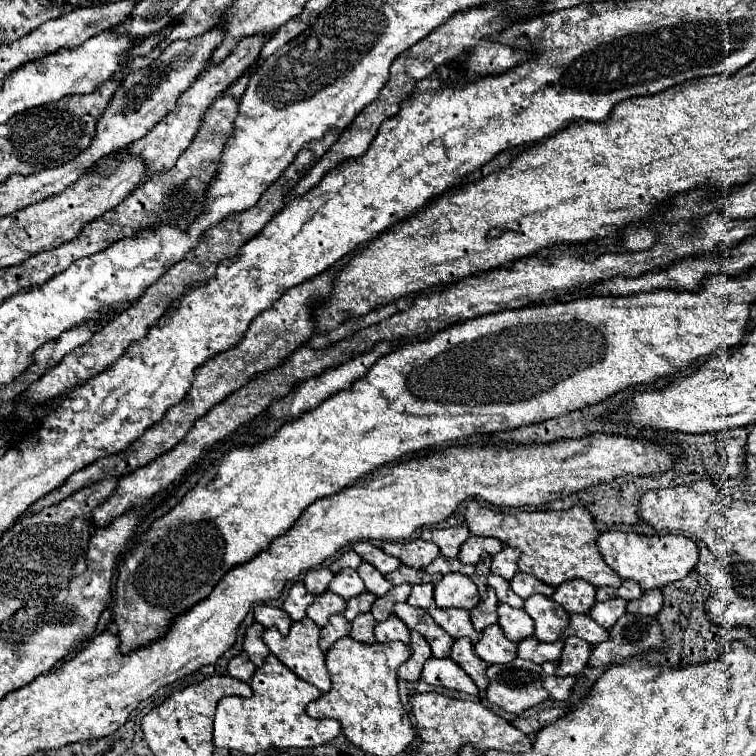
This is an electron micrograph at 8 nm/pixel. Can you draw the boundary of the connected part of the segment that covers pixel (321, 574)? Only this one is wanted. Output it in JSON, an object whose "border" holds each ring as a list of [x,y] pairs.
{"border":[[[323,567],[323,569],[311,569],[311,571],[307,571],[303,583],[305,583],[305,587],[307,587],[307,591],[311,595],[321,595],[321,593],[327,591],[331,579],[333,579],[333,573],[327,567]]]}

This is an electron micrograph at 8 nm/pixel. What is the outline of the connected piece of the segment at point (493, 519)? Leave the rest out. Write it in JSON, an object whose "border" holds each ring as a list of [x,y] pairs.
{"border":[[[473,499],[467,507],[465,521],[471,535],[489,535],[499,539],[503,545],[521,549],[519,571],[531,573],[551,587],[559,587],[561,583],[571,579],[585,579],[595,587],[611,585],[615,589],[621,587],[623,583],[617,577],[617,573],[611,567],[607,567],[599,551],[595,549],[599,531],[595,529],[593,517],[589,515],[589,511],[585,511],[585,507],[577,505],[563,513],[555,513],[555,511],[501,513],[501,511],[483,507],[479,505],[479,501]]]}

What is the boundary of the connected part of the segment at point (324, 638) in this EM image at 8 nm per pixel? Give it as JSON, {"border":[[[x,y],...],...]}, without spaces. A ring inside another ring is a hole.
{"border":[[[333,615],[329,619],[329,623],[321,629],[319,647],[323,651],[329,651],[335,645],[335,641],[341,639],[341,637],[345,637],[345,635],[349,635],[349,631],[351,631],[351,623],[343,615]]]}

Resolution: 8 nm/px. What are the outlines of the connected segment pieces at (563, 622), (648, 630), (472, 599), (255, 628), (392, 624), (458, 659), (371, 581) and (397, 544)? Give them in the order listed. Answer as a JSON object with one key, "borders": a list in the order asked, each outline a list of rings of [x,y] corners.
{"borders":[[[[533,595],[525,599],[523,609],[535,621],[533,635],[541,641],[547,641],[547,643],[557,641],[561,637],[561,631],[569,625],[569,615],[565,615],[565,609],[545,595]]],[[[625,613],[613,629],[609,629],[609,639],[591,649],[589,665],[613,665],[629,657],[641,655],[647,649],[661,647],[663,635],[655,617]]],[[[447,573],[439,583],[435,583],[435,603],[443,609],[473,609],[479,603],[479,593],[469,577],[461,573]]],[[[253,623],[253,625],[247,629],[245,641],[243,641],[245,653],[249,655],[249,659],[251,659],[257,667],[261,667],[261,663],[265,663],[265,659],[267,659],[267,655],[269,655],[269,647],[267,647],[267,645],[263,643],[263,639],[261,639],[263,631],[265,631],[265,627],[263,627],[261,623]]],[[[391,615],[387,621],[377,623],[377,627],[375,627],[375,637],[377,637],[377,641],[381,641],[381,643],[401,641],[401,643],[407,645],[407,643],[409,643],[409,629],[405,627],[405,623],[403,623],[399,617]]],[[[461,637],[453,643],[449,657],[475,681],[475,685],[479,687],[479,691],[483,693],[487,687],[487,677],[485,677],[485,669],[487,663],[483,659],[479,659],[473,653],[473,643],[467,637]]],[[[361,563],[361,565],[357,567],[357,573],[359,573],[359,577],[363,579],[363,583],[365,583],[365,587],[367,587],[369,593],[373,593],[373,595],[377,595],[377,597],[383,597],[383,595],[389,593],[391,583],[389,583],[373,565]]],[[[413,539],[413,541],[385,541],[381,547],[385,553],[401,559],[401,563],[423,569],[427,563],[431,563],[435,557],[439,557],[439,547],[423,541],[423,539]]]]}

